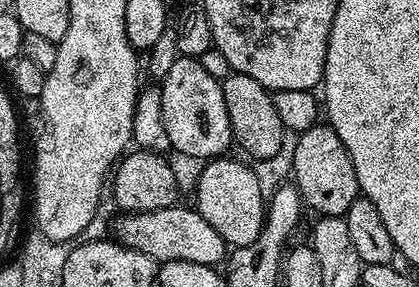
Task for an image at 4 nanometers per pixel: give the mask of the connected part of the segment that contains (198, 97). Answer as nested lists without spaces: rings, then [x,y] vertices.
[[[180,56],[174,66],[170,66],[170,74],[164,76],[159,89],[162,94],[162,123],[177,153],[180,151],[184,156],[207,162],[223,157],[227,153],[224,151],[233,147],[226,98],[222,98],[222,83],[202,70],[199,59]]]

